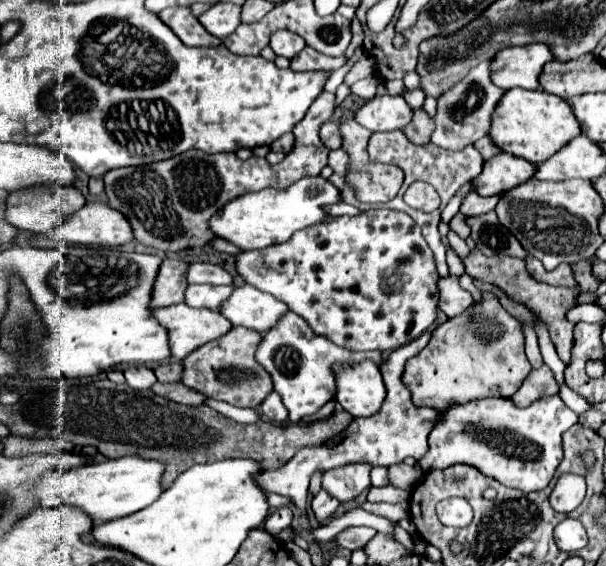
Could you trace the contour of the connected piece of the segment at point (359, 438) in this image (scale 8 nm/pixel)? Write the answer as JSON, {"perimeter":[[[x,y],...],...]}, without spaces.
{"perimeter":[[[426,330],[422,336],[418,336],[410,344],[392,350],[388,354],[388,358],[380,364],[380,372],[382,372],[384,384],[386,384],[386,398],[382,402],[382,408],[376,414],[372,414],[368,418],[354,418],[352,424],[348,426],[348,432],[344,432],[340,438],[336,438],[336,444],[334,444],[334,440],[330,440],[318,448],[304,448],[280,470],[260,472],[258,476],[254,476],[256,484],[260,488],[264,488],[266,492],[276,492],[276,494],[291,497],[294,505],[305,512],[308,484],[310,484],[310,476],[316,468],[330,470],[330,468],[336,468],[336,466],[342,466],[348,462],[368,462],[372,466],[390,466],[390,464],[402,462],[404,458],[412,456],[415,459],[414,467],[421,470],[420,456],[428,452],[426,438],[430,434],[430,428],[434,428],[438,410],[416,408],[412,404],[410,392],[402,382],[402,372],[404,372],[406,360],[416,356],[428,344],[428,340],[430,340],[430,330]]]}

